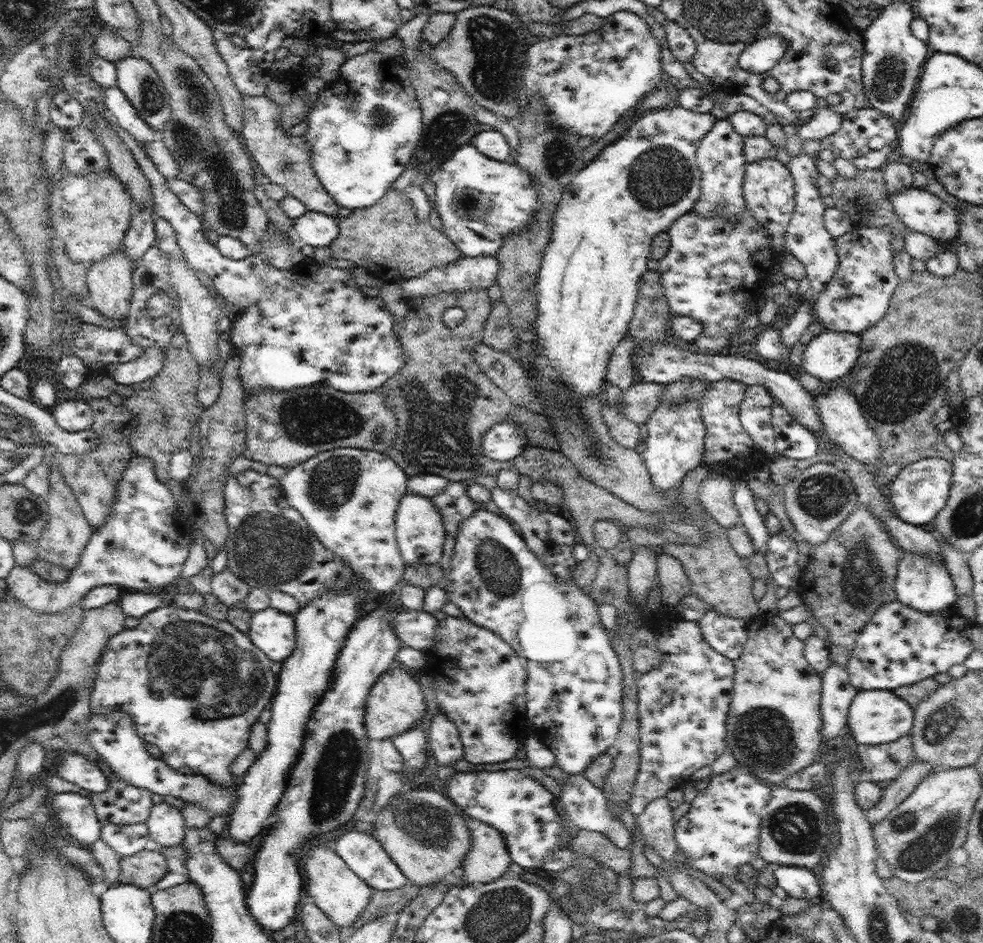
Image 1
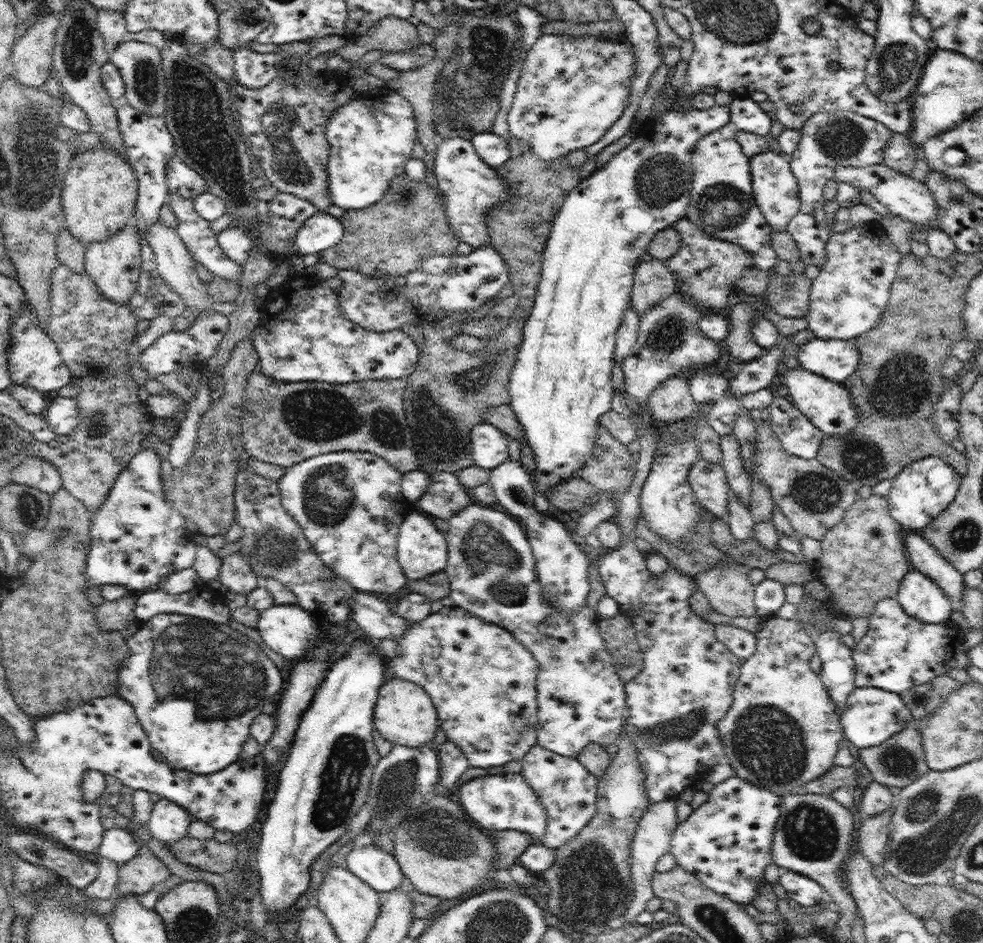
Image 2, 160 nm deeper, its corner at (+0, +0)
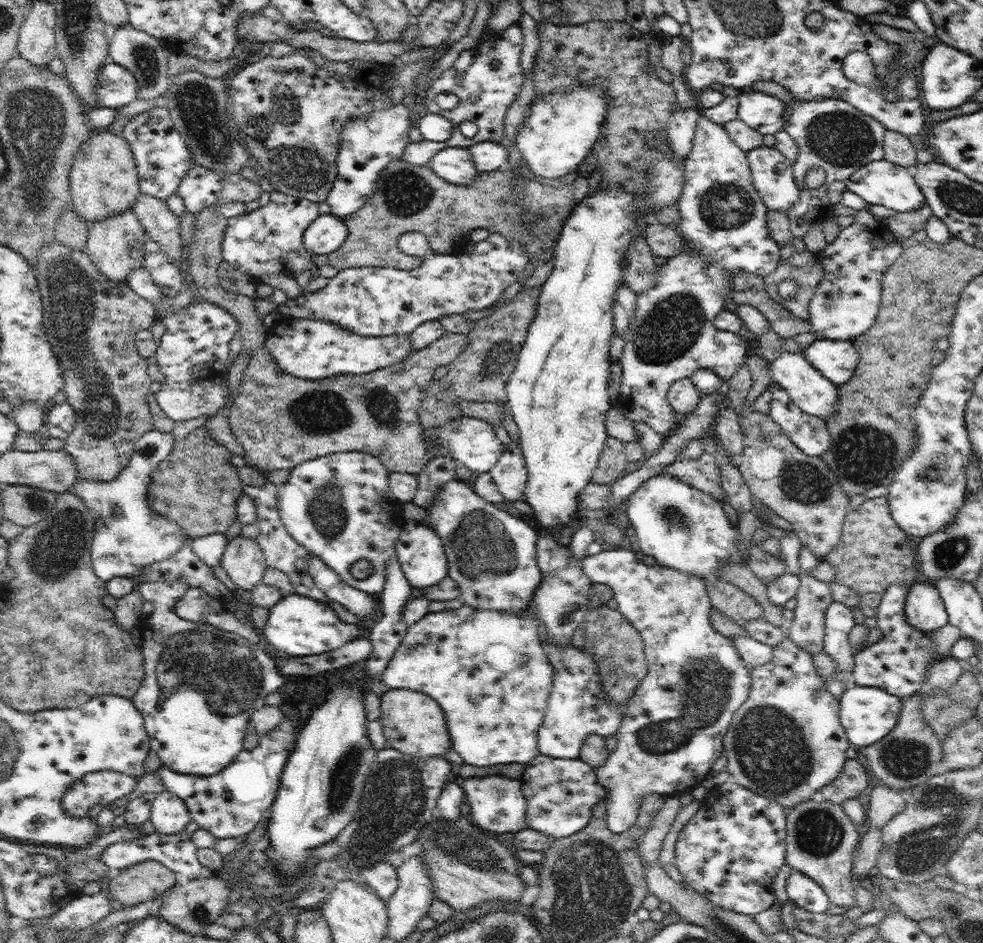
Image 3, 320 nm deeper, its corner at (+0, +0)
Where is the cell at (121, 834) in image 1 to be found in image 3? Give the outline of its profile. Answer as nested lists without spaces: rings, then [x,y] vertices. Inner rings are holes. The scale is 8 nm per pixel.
[[[155,831],[152,834],[145,834],[136,841],[118,841],[113,843],[106,847],[104,854],[100,855],[100,857],[102,864],[120,871],[144,860],[156,860],[164,864],[169,870],[172,870],[175,873],[175,877],[179,880],[190,880],[209,874],[208,869],[202,866],[198,860],[198,850],[188,832],[183,831],[178,834],[166,835]]]

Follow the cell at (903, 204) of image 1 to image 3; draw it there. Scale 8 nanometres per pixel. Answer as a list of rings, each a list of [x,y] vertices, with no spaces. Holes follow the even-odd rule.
[[[886,159],[875,160],[860,167],[854,174],[844,179],[847,190],[862,197],[868,205],[882,205],[899,213],[918,210],[925,202],[918,183],[912,175],[912,169],[898,166]]]

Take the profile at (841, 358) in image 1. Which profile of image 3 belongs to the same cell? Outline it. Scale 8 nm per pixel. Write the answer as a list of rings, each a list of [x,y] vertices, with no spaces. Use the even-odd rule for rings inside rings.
[[[816,340],[803,354],[811,366],[838,387],[854,377],[859,362],[858,352],[852,342]]]

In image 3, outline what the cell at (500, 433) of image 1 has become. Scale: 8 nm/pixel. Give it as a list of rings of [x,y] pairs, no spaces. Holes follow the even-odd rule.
[[[460,417],[456,420],[451,420],[442,426],[437,428],[437,438],[439,438],[439,444],[448,449],[451,458],[459,466],[466,466],[468,469],[478,473],[489,472],[496,466],[498,458],[503,453],[503,442],[496,436],[495,427],[488,422],[480,420],[479,418],[472,417]]]

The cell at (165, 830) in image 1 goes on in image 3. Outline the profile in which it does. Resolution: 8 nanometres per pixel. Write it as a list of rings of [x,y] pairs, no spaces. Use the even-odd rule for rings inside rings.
[[[168,791],[158,793],[151,802],[150,821],[156,832],[161,834],[178,834],[185,831],[191,822],[188,807],[182,799]]]

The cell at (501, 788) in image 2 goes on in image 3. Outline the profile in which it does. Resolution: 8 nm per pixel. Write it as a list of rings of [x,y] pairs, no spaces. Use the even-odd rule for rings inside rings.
[[[500,775],[470,777],[464,779],[461,787],[470,804],[472,820],[485,832],[495,834],[514,832],[516,834],[527,828],[528,815],[526,815],[526,799],[521,789],[521,779]]]

